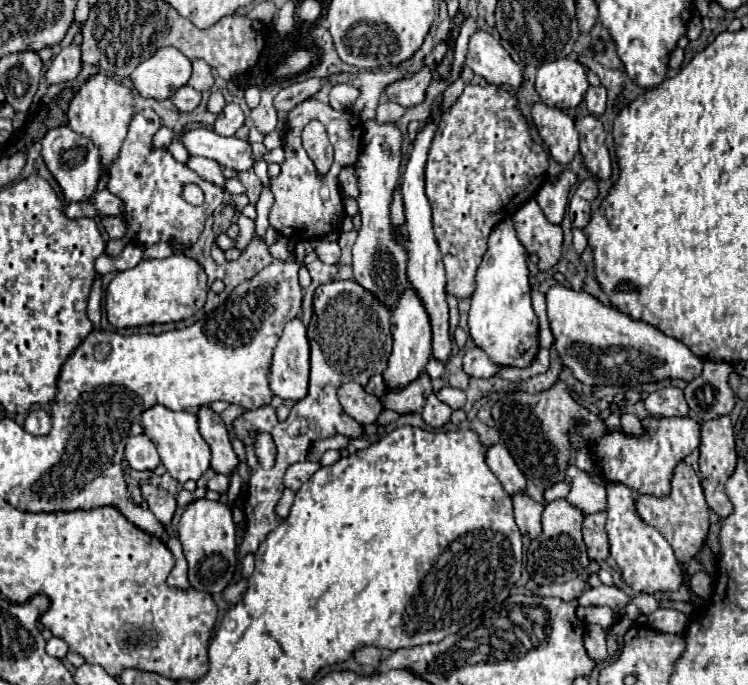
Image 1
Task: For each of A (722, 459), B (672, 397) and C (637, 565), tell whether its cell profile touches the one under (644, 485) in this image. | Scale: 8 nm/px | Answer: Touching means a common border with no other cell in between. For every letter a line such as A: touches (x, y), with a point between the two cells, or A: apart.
A: touches (700, 435)
B: touches (668, 417)
C: touches (620, 483)

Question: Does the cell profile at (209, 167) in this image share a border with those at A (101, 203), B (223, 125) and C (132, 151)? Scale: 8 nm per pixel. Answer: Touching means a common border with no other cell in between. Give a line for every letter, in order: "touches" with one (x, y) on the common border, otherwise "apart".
A: apart
B: apart
C: touches (203, 178)

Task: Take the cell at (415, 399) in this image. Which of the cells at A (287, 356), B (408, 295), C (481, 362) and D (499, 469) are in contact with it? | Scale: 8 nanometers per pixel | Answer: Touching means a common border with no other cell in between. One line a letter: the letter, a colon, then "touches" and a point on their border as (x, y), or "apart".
A: apart
B: touches (406, 384)
C: apart
D: apart

